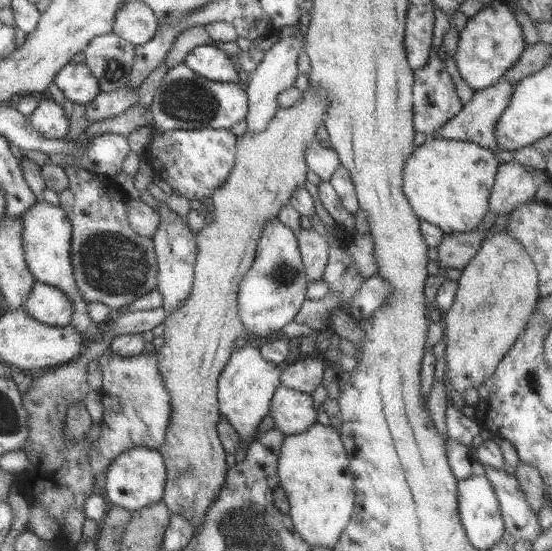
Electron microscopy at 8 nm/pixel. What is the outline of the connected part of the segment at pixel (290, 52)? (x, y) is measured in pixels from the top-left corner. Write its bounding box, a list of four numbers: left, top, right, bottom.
[244,19,306,134]

